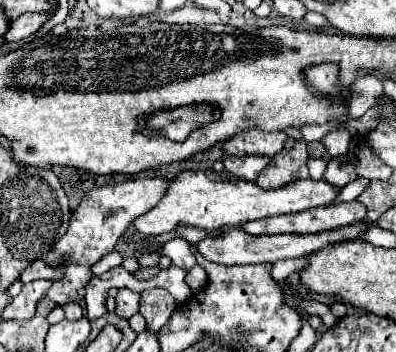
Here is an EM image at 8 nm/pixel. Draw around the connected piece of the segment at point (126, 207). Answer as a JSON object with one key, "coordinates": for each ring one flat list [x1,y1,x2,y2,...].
{"coordinates":[[138,178,138,180,128,180,128,182,112,184,112,186,108,184,102,188,90,190,84,196,82,204,78,206,78,210,72,212,68,232,60,238,60,242,56,242,56,246,44,260,46,266,58,268,60,256,70,254,68,262,64,262,66,276,58,282,52,282,52,288,48,290,46,296,60,306,68,304,68,302,80,302,84,298,84,284,92,278,90,266,114,250,118,238,130,226,130,222,134,218,146,214,146,210,154,208,166,194,168,186,170,186,168,178]]}

